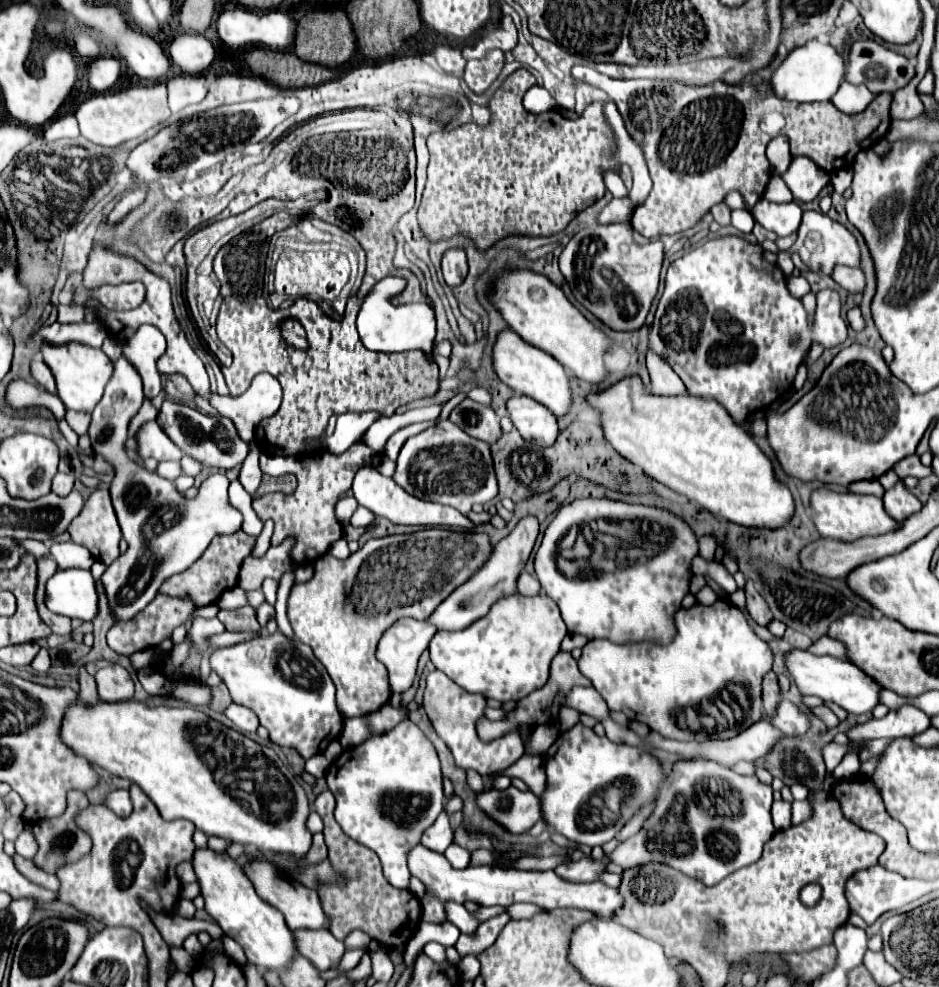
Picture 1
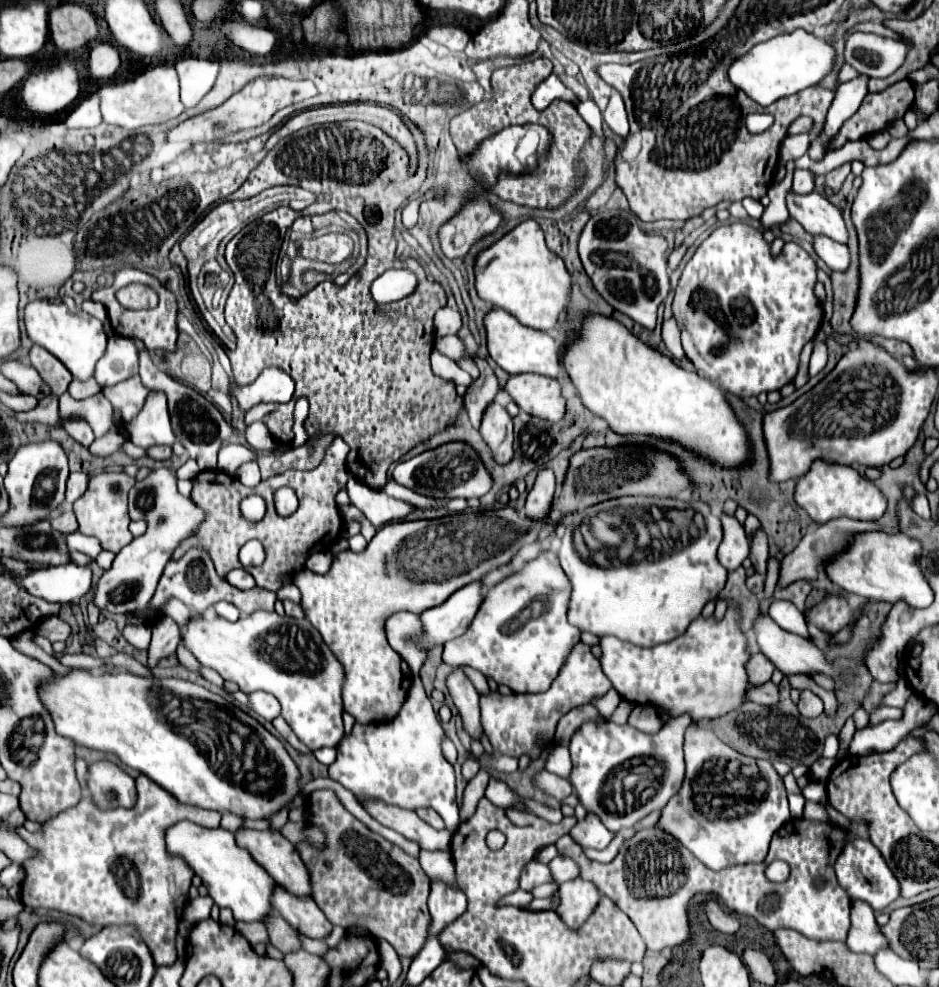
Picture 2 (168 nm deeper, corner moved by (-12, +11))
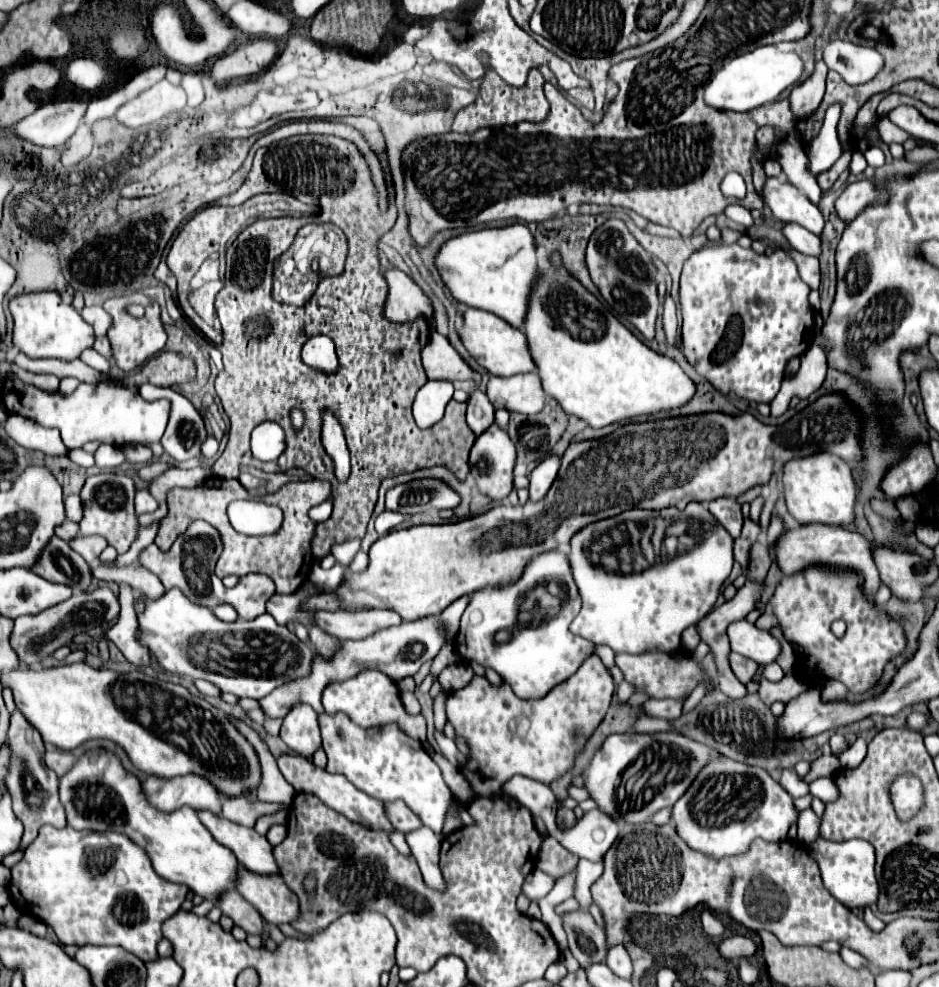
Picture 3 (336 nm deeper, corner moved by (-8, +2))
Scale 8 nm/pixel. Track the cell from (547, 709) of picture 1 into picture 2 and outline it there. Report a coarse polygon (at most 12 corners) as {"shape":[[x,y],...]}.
{"shape":[[578,642],[544,694],[480,698],[498,754],[538,758],[538,736],[612,682]]}

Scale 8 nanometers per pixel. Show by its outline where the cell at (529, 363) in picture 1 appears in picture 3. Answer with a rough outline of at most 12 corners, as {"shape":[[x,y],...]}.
{"shape":[[468,307],[456,329],[490,375],[536,369],[526,337],[494,313]]}

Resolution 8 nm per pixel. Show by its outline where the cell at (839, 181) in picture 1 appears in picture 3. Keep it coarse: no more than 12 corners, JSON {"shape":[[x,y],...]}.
{"shape":[[854,151],[850,173],[862,173],[868,163],[862,151]]}

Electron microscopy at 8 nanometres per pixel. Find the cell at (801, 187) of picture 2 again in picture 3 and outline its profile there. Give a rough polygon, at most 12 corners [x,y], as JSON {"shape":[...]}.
{"shape":[[840,105],[828,107],[820,133],[806,149],[814,175],[842,153],[836,135]]}

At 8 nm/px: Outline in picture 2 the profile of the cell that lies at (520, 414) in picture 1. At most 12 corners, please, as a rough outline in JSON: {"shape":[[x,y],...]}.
{"shape":[[510,376],[504,388],[520,410],[560,422],[558,380]]}

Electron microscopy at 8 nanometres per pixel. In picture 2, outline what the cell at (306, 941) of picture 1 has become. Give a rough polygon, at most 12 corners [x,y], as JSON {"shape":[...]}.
{"shape":[[278,886],[272,906],[302,936],[324,940],[330,920],[310,898]]}

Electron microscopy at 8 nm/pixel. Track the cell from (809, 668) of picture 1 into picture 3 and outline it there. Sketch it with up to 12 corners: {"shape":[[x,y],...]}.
{"shape":[[744,619],[728,625],[730,649],[770,665],[778,641]]}

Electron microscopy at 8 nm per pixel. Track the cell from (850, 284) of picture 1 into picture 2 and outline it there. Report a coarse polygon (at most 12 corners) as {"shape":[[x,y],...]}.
{"shape":[[816,236],[814,250],[828,268],[846,272],[850,250],[826,236]]}

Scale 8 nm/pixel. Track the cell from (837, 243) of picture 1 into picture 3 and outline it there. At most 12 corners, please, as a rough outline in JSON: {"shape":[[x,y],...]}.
{"shape":[[784,177],[762,197],[776,219],[822,233],[820,209]]}

